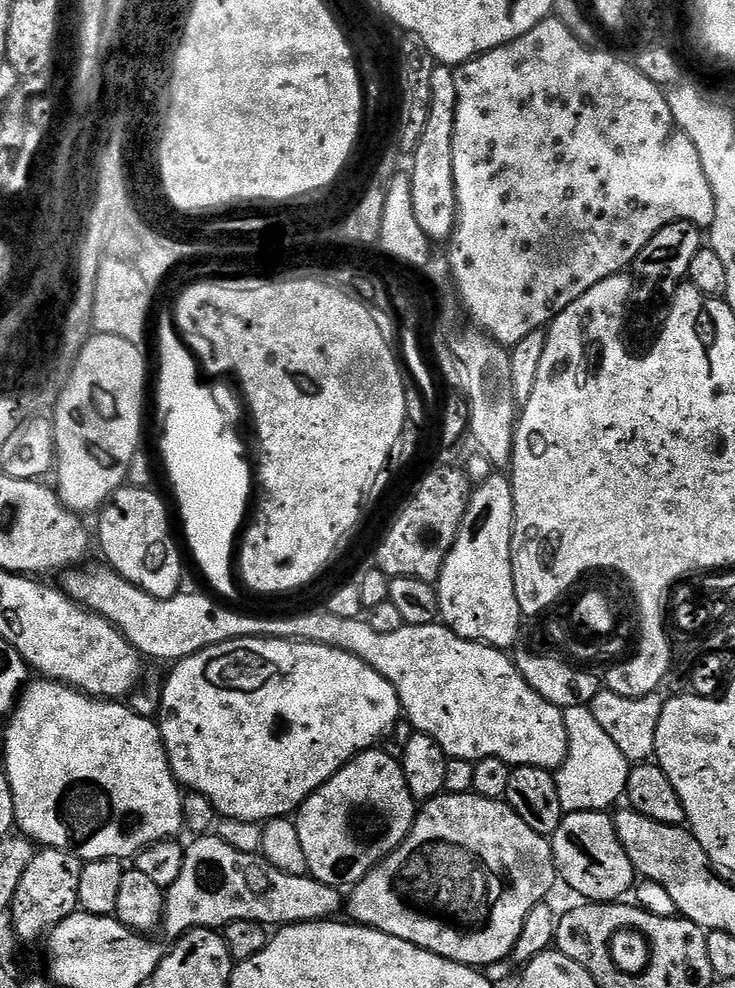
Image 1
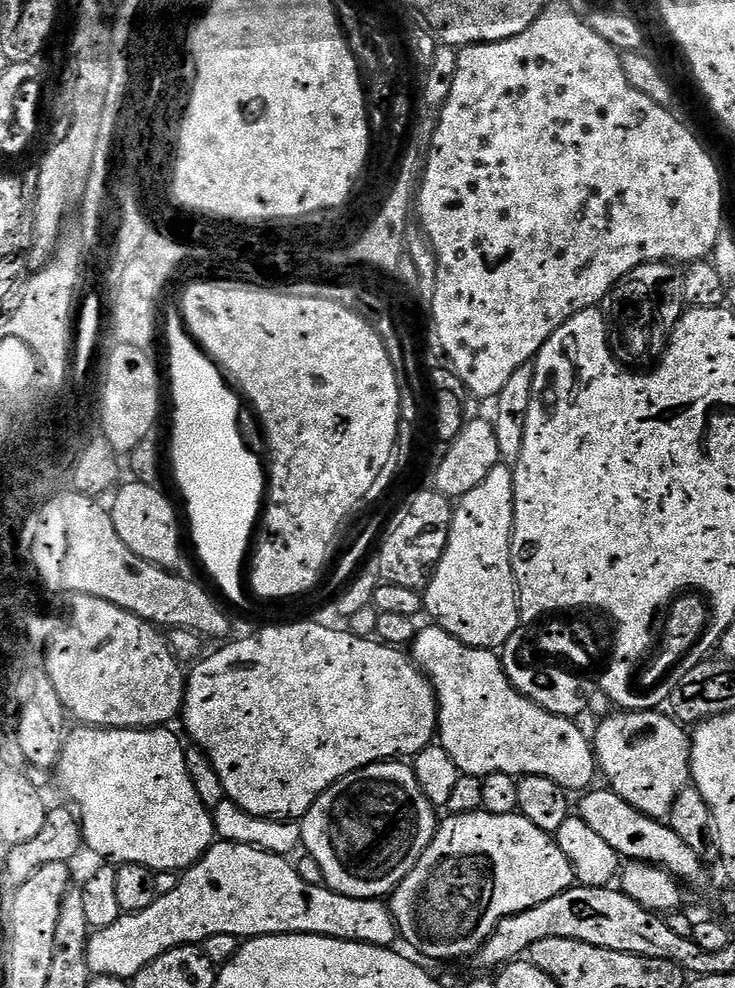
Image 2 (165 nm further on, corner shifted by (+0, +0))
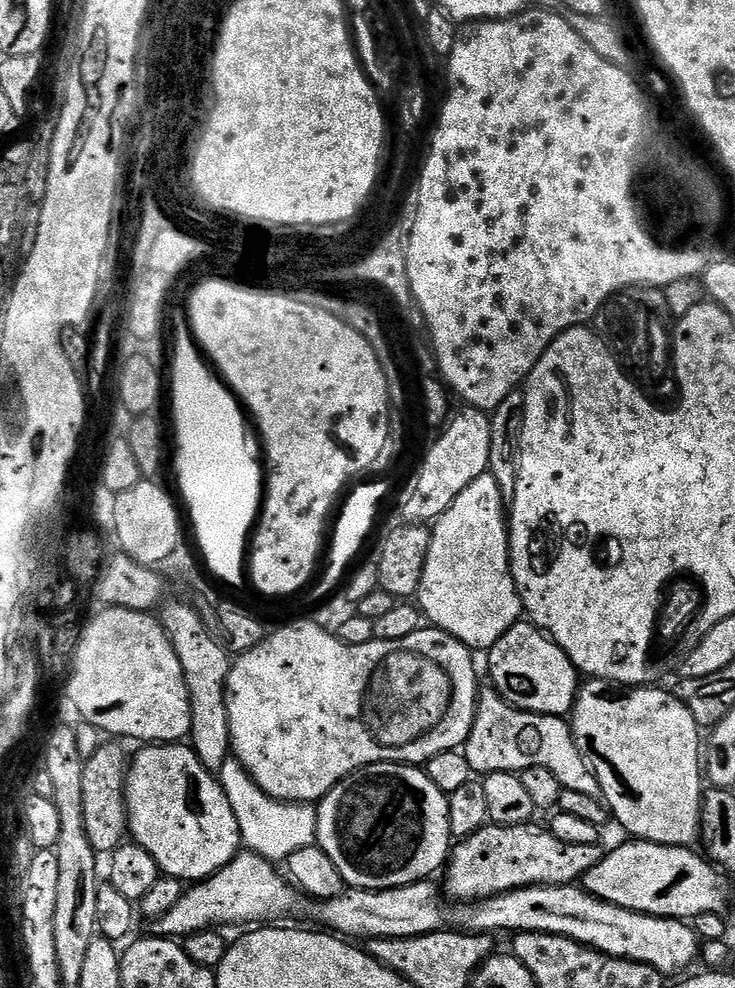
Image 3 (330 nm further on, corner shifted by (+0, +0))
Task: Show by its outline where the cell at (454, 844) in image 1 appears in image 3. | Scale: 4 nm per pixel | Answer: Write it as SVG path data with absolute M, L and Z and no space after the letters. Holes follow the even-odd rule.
M533 822L503 828L489 823L472 836L459 841L451 851L443 873L443 895L452 902L475 904L519 888L550 884L575 885L583 881L586 873L594 870L598 862L602 862L605 849L600 844L574 846L554 838L552 831L547 827L539 828L538 824Z

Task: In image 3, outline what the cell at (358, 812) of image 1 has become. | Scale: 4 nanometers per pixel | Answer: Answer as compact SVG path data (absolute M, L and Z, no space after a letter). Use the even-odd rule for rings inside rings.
M371 764L338 782L316 808L316 844L338 868L352 890L381 892L428 880L447 865L454 847L448 797L430 782L423 767L410 764Z

